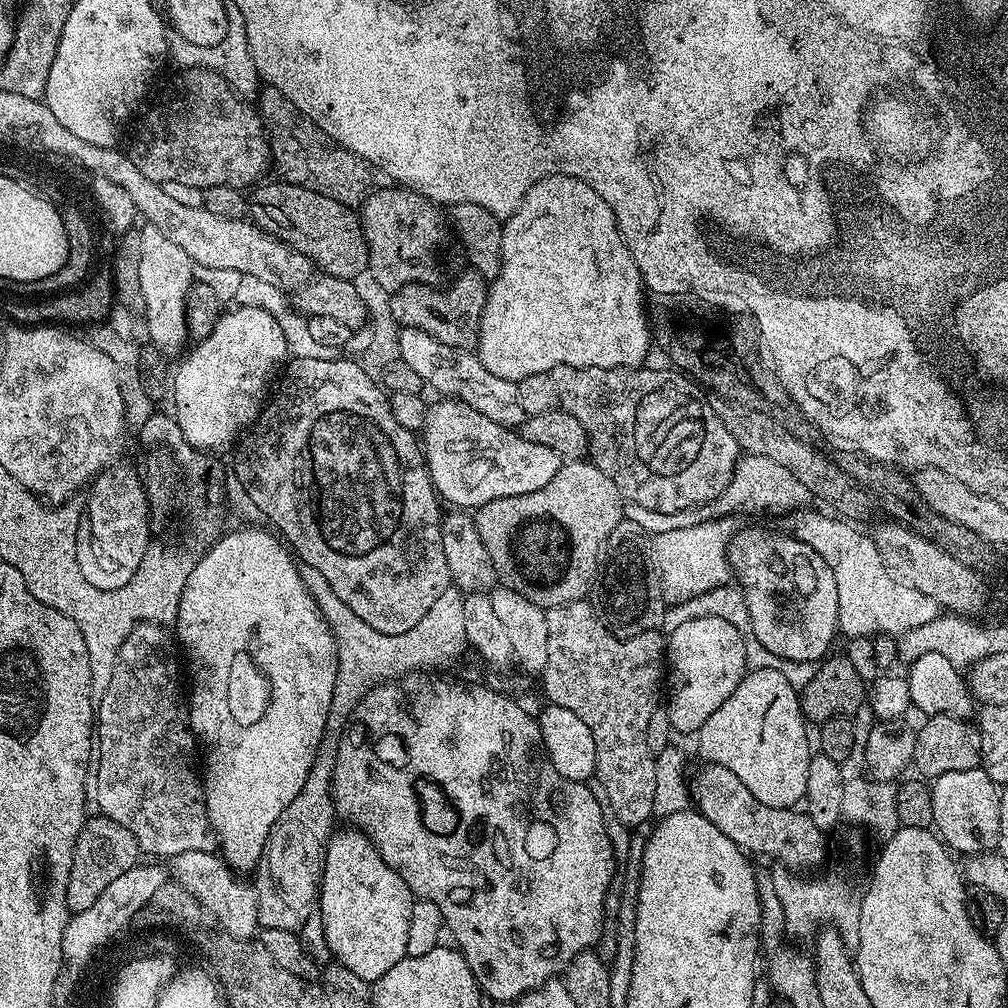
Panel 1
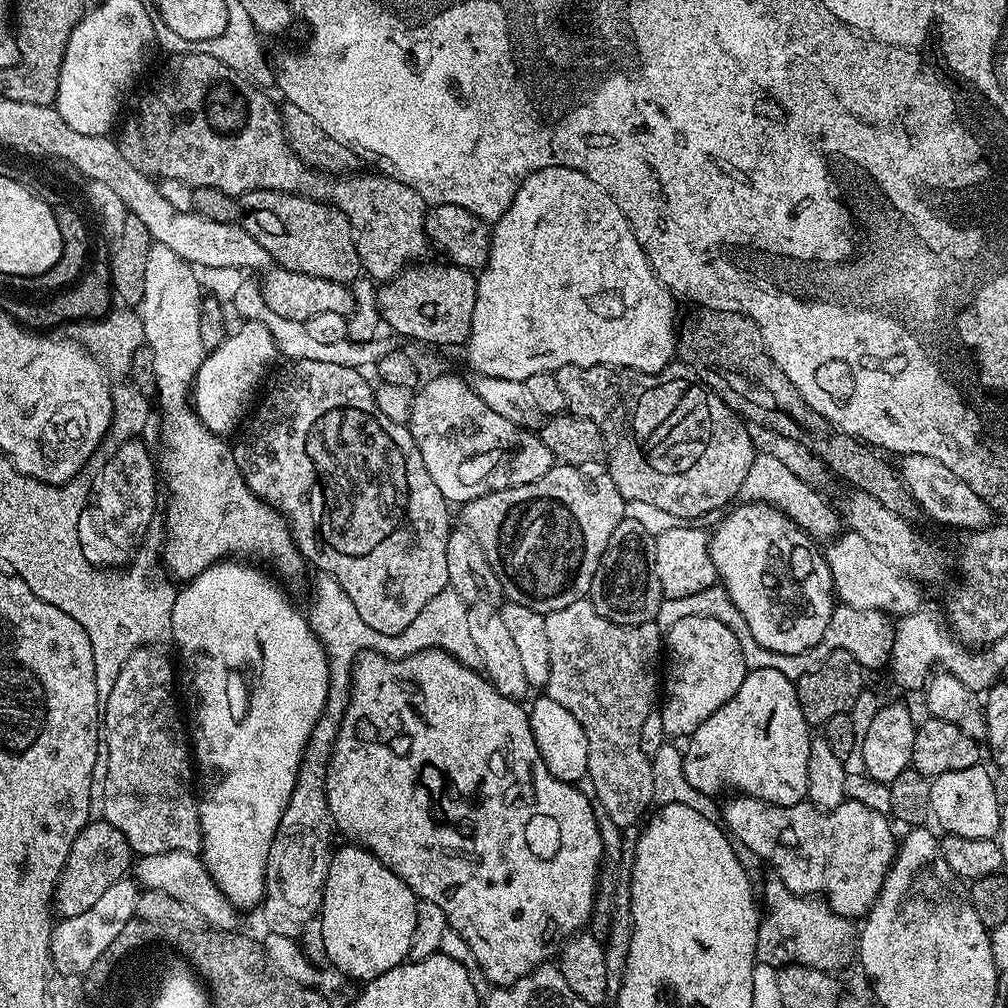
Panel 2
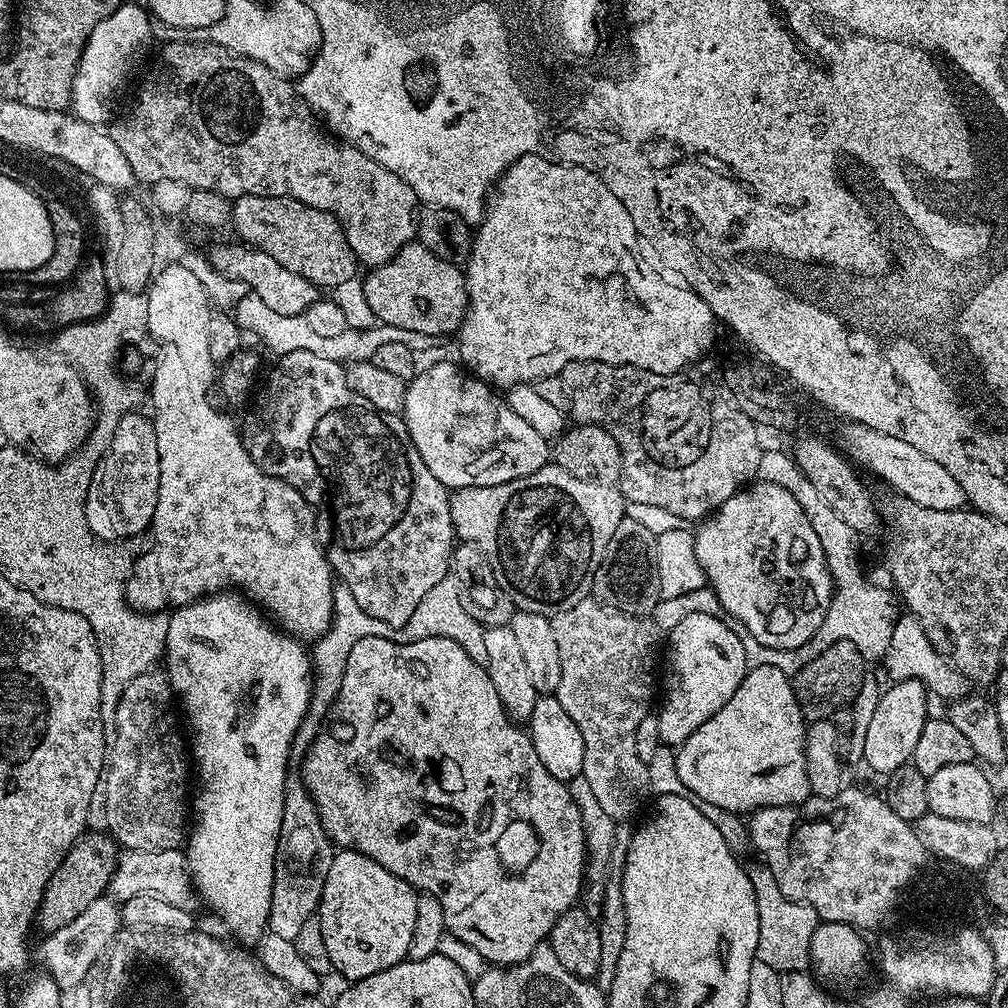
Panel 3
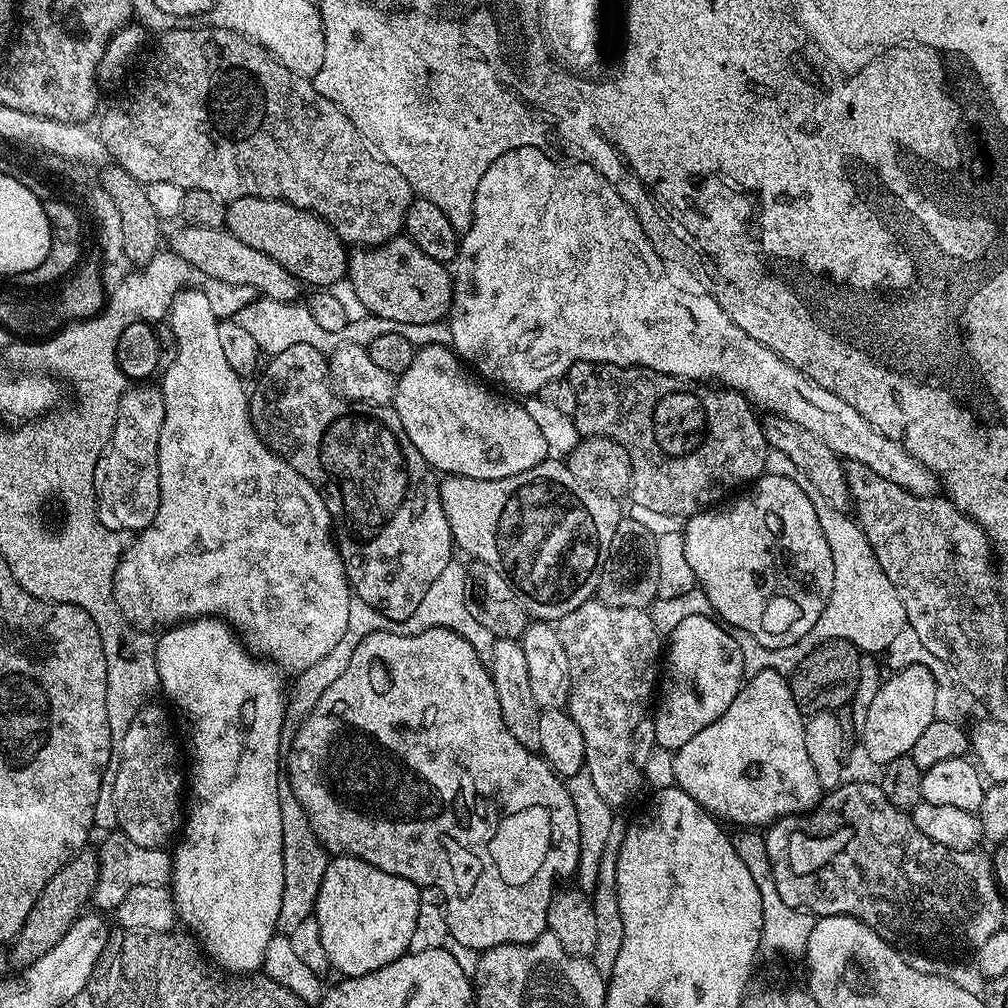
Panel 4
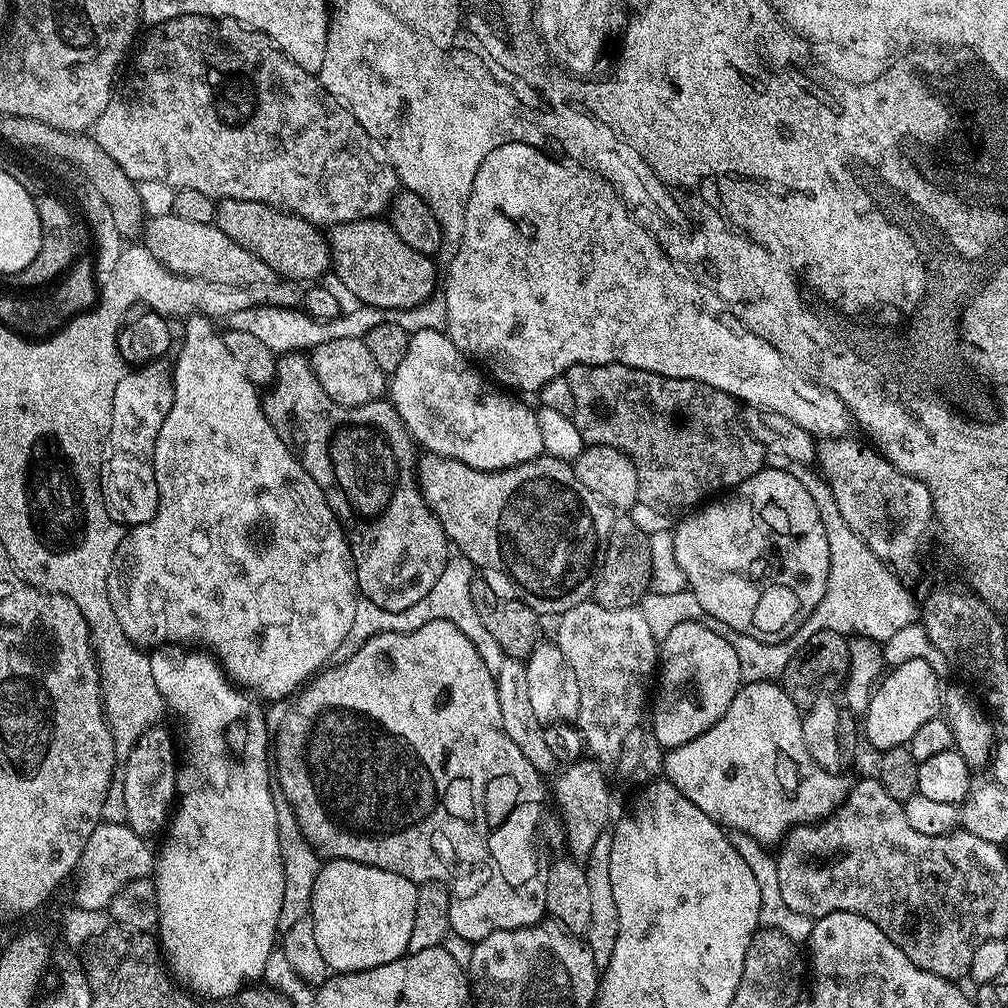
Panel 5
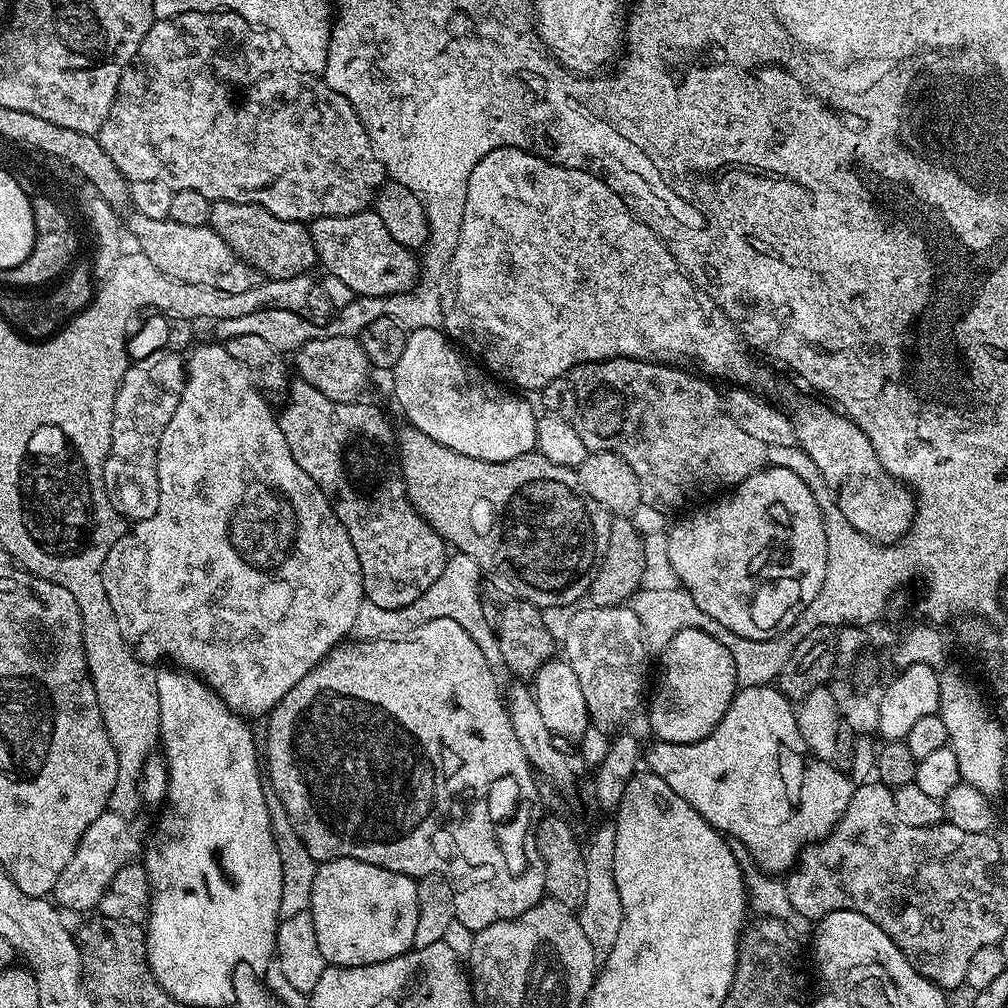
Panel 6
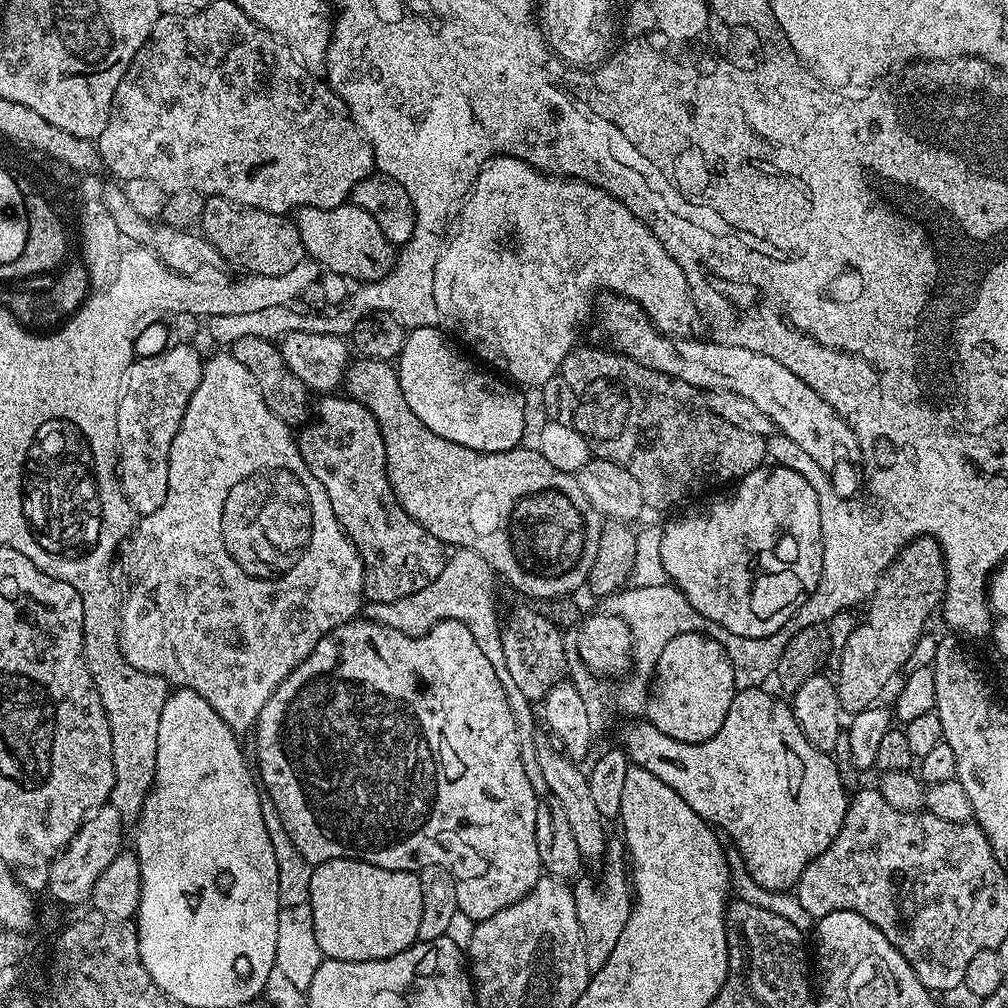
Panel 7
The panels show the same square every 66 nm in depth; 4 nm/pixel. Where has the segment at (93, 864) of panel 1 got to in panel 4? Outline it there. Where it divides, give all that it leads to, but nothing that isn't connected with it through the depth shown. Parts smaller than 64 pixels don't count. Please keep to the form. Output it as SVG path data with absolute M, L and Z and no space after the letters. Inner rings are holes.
M88 851L77 852L70 862L66 862L66 866L62 866L62 870L58 870L58 874L54 874L54 878L50 878L50 882L46 882L42 894L38 894L30 914L26 914L22 930L10 944L12 964L16 970L29 968L42 958L42 954L46 954L46 950L58 946L58 942L62 942L62 934L66 934L66 930L87 909L84 907L89 907L100 873L100 857L95 851Z

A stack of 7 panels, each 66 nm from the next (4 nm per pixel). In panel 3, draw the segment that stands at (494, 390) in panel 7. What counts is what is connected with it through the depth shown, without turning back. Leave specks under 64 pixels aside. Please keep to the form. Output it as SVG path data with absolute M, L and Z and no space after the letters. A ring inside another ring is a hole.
M440 360L425 372L424 369L417 371L407 381L402 419L418 454L422 454L422 462L426 462L426 470L430 470L445 488L455 490L514 482L514 478L526 478L526 474L534 474L534 470L542 470L542 466L549 464L549 441L544 440L530 422L514 414L503 395L493 391L479 376L469 374L459 363L456 364Z

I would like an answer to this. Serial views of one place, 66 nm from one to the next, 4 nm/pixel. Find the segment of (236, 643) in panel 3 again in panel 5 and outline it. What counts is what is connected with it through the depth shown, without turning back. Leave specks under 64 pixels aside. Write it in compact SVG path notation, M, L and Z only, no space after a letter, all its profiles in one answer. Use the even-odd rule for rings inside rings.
M188 646L153 648L150 652L150 670L154 670L154 686L158 686L158 694L162 694L165 705L171 711L172 708L176 711L176 716L180 719L181 726L184 727L185 748L185 752L183 748L182 763L179 765L176 777L178 803L175 805L174 815L166 828L166 835L163 837L163 839L165 838L164 845L158 848L158 855L154 860L154 879L158 894L158 910L160 911L158 943L166 957L167 967L177 981L183 982L193 993L199 994L201 997L220 1002L223 1001L223 996L235 997L244 985L259 981L264 975L266 958L270 958L270 954L278 944L284 867L278 838L278 814L274 814L274 776L270 771L270 732L268 736L268 720L264 717L263 708L265 705L255 695L249 694L243 687L233 683L219 660L207 650L193 650Z

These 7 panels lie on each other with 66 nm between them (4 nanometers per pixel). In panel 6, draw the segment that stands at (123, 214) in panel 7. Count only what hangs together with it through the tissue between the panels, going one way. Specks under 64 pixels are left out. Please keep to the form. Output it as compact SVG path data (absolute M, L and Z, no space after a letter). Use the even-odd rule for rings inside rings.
M135 210L128 214L126 230L128 228L131 236L136 238L143 255L172 280L190 285L206 285L230 294L242 294L261 283L260 273L237 256L230 246L226 246L226 242L222 242L221 236L209 225L182 226L182 222L170 219L146 218L146 214L138 214Z

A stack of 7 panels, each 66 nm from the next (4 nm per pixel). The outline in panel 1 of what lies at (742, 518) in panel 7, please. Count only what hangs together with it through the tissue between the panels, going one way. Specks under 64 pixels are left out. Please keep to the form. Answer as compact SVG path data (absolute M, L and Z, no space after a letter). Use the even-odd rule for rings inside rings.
M760 528L737 531L728 546L729 563L739 587L744 590L752 629L758 642L762 642L762 646L766 646L770 654L783 660L820 662L829 655L828 647L831 646L832 639L838 636L838 625L841 623L841 588L835 584L834 574L822 554L818 554L818 550L806 546L806 542L791 534L781 532L763 532Z

